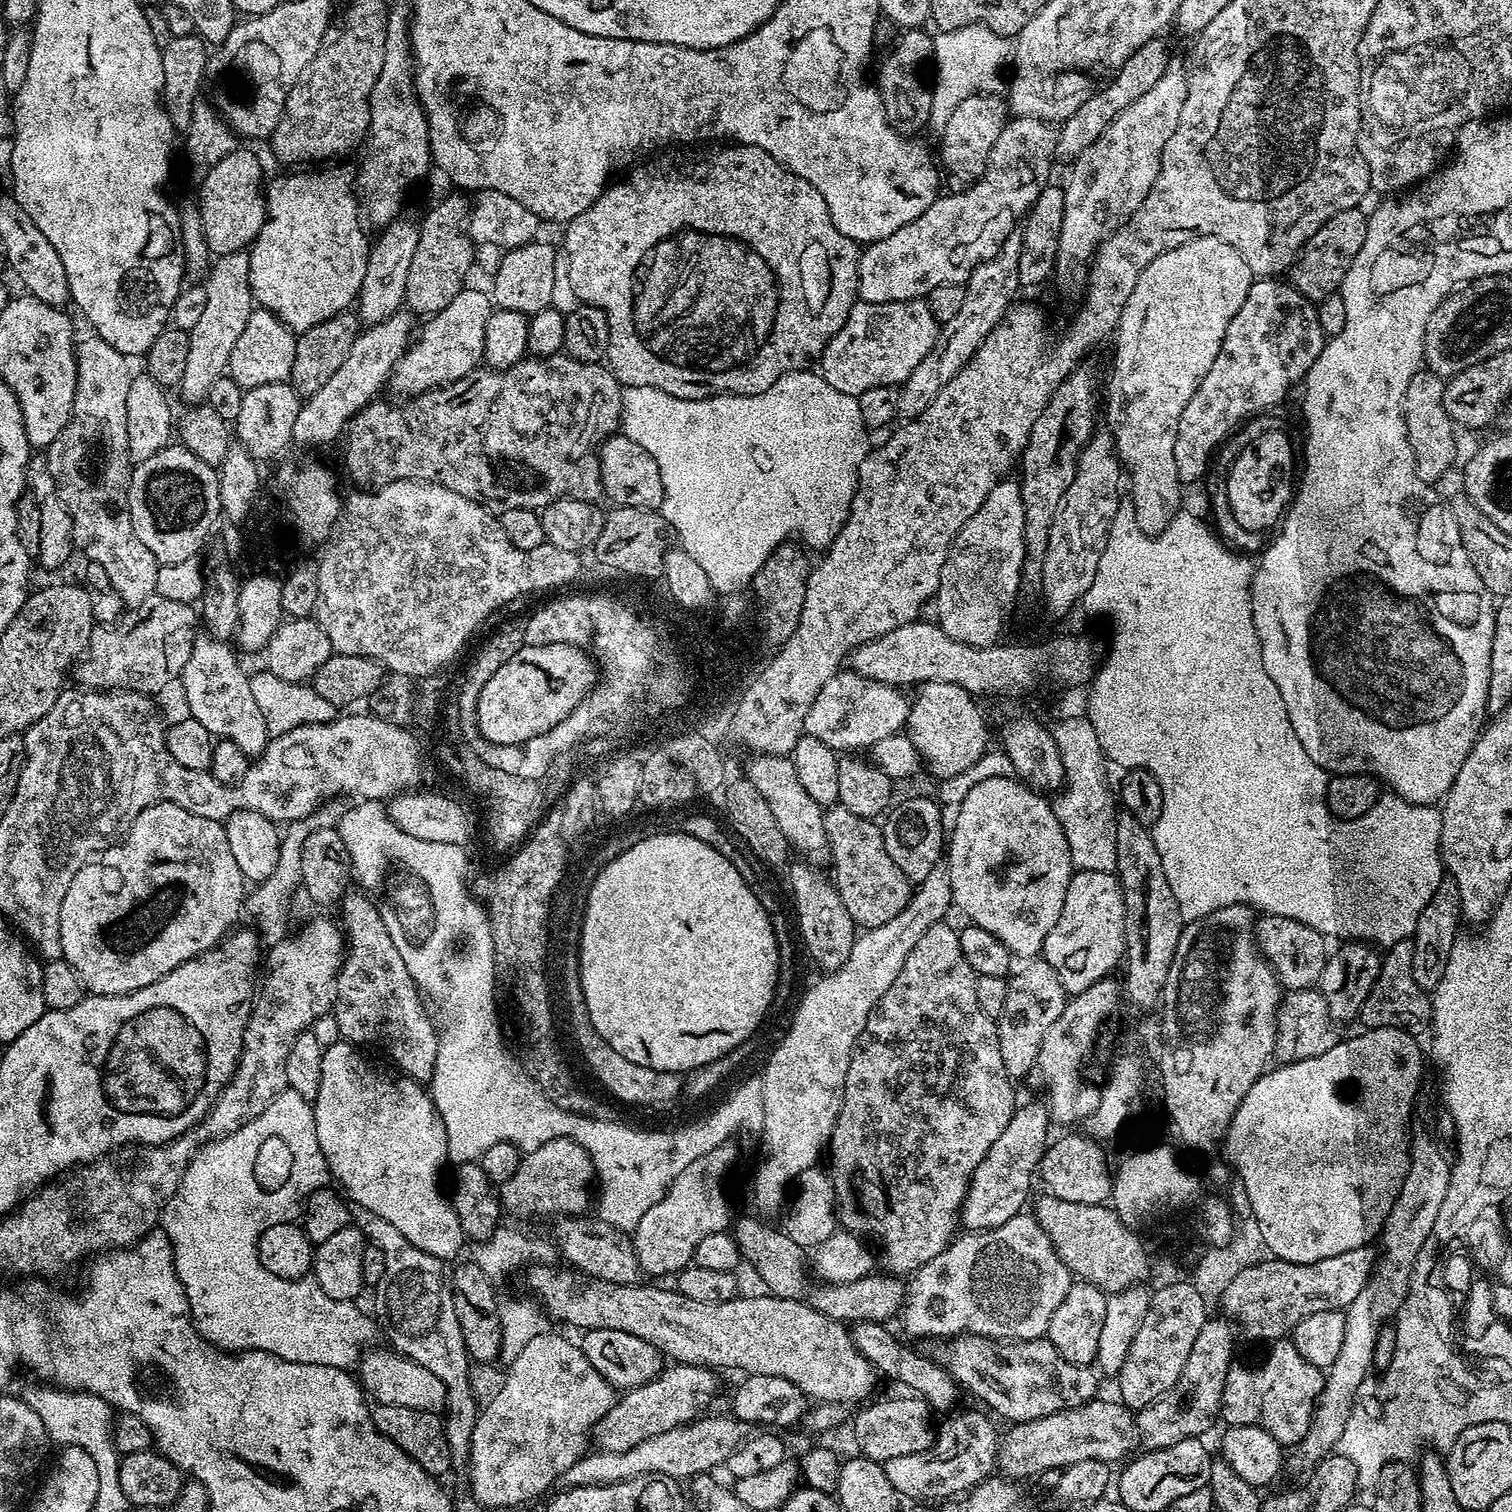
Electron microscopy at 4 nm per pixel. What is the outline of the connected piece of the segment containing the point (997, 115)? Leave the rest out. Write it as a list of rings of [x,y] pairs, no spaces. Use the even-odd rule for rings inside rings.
[[[977,94],[975,96],[968,96],[962,102],[958,102],[958,106],[954,106],[946,126],[939,133],[939,163],[945,169],[948,167],[956,176],[972,176],[971,178],[983,176],[984,171],[988,168],[990,150],[994,146],[998,134],[1002,134],[1005,123],[1006,104],[999,95]]]

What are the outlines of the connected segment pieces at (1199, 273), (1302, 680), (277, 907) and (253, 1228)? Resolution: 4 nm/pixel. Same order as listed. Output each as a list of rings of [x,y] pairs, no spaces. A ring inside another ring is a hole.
[[[1199,236],[1182,246],[1174,246],[1174,250],[1166,250],[1166,254],[1158,254],[1158,258],[1154,258],[1154,262],[1150,262],[1150,266],[1146,266],[1146,270],[1142,270],[1142,274],[1138,274],[1138,280],[1134,282],[1134,290],[1130,294],[1130,298],[1126,298],[1126,310],[1122,310],[1120,324],[1114,333],[1116,357],[1112,360],[1112,377],[1108,380],[1108,420],[1112,423],[1110,431],[1112,442],[1116,445],[1116,455],[1119,456],[1123,464],[1123,471],[1128,473],[1132,483],[1133,500],[1130,507],[1134,510],[1134,518],[1138,522],[1138,526],[1147,536],[1159,536],[1161,532],[1164,532],[1181,507],[1182,485],[1178,478],[1178,466],[1174,466],[1174,438],[1178,434],[1178,418],[1182,418],[1182,410],[1186,410],[1186,402],[1190,402],[1194,390],[1198,390],[1202,378],[1206,378],[1206,370],[1210,370],[1210,366],[1214,366],[1214,358],[1218,358],[1222,338],[1226,338],[1226,326],[1230,326],[1234,314],[1238,314],[1242,302],[1246,302],[1246,294],[1250,294],[1250,285],[1253,279],[1250,266],[1246,266],[1242,254],[1238,254],[1238,250],[1234,250],[1234,246],[1213,236]]]
[[[1416,468],[1412,474],[1378,474],[1376,480],[1358,480],[1358,486],[1298,486],[1275,533],[1276,541],[1263,549],[1260,564],[1258,560],[1252,573],[1252,617],[1262,650],[1262,666],[1274,686],[1278,686],[1278,694],[1286,702],[1286,714],[1290,714],[1290,726],[1294,726],[1294,734],[1298,734],[1298,742],[1302,742],[1306,754],[1329,774],[1367,772],[1381,785],[1389,784],[1392,787],[1389,789],[1406,802],[1430,805],[1443,801],[1485,723],[1490,650],[1494,646],[1498,607],[1492,593],[1482,586],[1478,570],[1470,566],[1458,534],[1458,522],[1454,522],[1451,507],[1440,501],[1436,490],[1422,479]]]
[[[334,798],[329,802],[324,802],[316,807],[309,816],[300,820],[290,821],[286,824],[280,837],[280,853],[278,854],[278,866],[274,866],[274,874],[266,878],[263,882],[257,883],[256,888],[247,893],[244,898],[243,915],[248,916],[248,920],[253,929],[258,933],[259,939],[265,945],[271,946],[284,939],[288,928],[288,896],[294,892],[299,893],[302,888],[302,845],[306,843],[306,838],[314,830],[323,828],[336,828],[342,817],[349,815],[350,809],[343,804],[343,799]]]
[[[288,1088],[282,1094],[278,1094],[278,1098],[274,1098],[274,1102],[270,1102],[270,1106],[266,1106],[266,1110],[262,1110],[262,1114],[258,1114],[258,1118],[246,1122],[242,1127],[234,1130],[228,1136],[221,1136],[218,1140],[208,1141],[204,1147],[196,1151],[196,1155],[192,1157],[191,1162],[184,1167],[184,1173],[180,1176],[180,1184],[176,1187],[176,1193],[167,1200],[164,1204],[164,1209],[160,1212],[159,1227],[167,1234],[168,1240],[172,1243],[172,1261],[176,1264],[176,1276],[182,1282],[184,1293],[190,1302],[192,1323],[196,1325],[200,1335],[209,1344],[215,1344],[217,1348],[233,1354],[238,1352],[269,1352],[286,1362],[306,1362],[314,1366],[334,1366],[335,1368],[352,1370],[359,1365],[361,1355],[365,1349],[373,1343],[371,1340],[375,1338],[376,1332],[378,1336],[378,1328],[374,1323],[373,1317],[369,1313],[368,1317],[359,1308],[359,1303],[351,1300],[335,1300],[330,1298],[330,1294],[325,1294],[316,1285],[315,1279],[283,1280],[274,1274],[270,1274],[270,1270],[266,1270],[258,1258],[258,1246],[256,1245],[260,1240],[261,1234],[267,1228],[289,1223],[295,1217],[292,1215],[295,1212],[297,1215],[301,1211],[304,1201],[308,1199],[308,1195],[311,1192],[317,1192],[317,1190],[329,1183],[330,1173],[328,1171],[328,1163],[318,1146],[318,1134],[316,1133],[316,1123],[314,1122],[312,1109],[313,1105],[308,1103],[306,1098],[296,1094],[294,1089]],[[272,1143],[281,1144],[284,1147],[284,1152],[288,1155],[288,1164],[284,1160],[264,1160],[259,1168],[256,1163],[259,1162],[260,1156],[271,1154],[272,1148],[268,1144]],[[260,1172],[265,1176],[264,1184],[260,1184]]]

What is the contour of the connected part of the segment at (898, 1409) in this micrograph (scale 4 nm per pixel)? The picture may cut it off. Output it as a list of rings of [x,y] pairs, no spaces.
[[[904,1395],[896,1396],[893,1400],[873,1399],[864,1406],[869,1408],[859,1409],[861,1412],[852,1420],[852,1436],[860,1447],[857,1448],[859,1455],[867,1460],[883,1462],[890,1458],[902,1458],[902,1454],[918,1454],[936,1441],[938,1424],[932,1421],[934,1409],[918,1395]]]

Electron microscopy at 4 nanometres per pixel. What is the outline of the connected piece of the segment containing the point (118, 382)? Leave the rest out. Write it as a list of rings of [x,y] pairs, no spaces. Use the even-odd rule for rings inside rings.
[[[104,338],[92,339],[96,340],[84,340],[76,344],[74,406],[66,426],[46,449],[46,463],[50,478],[54,478],[56,492],[72,519],[73,545],[84,552],[88,561],[98,562],[106,570],[109,589],[118,593],[125,605],[135,606],[155,593],[160,565],[156,563],[154,554],[146,550],[138,534],[134,534],[134,522],[130,522],[128,509],[130,461],[126,446],[126,393],[130,391],[134,369],[128,365],[129,357],[124,357],[110,341],[100,340]]]

